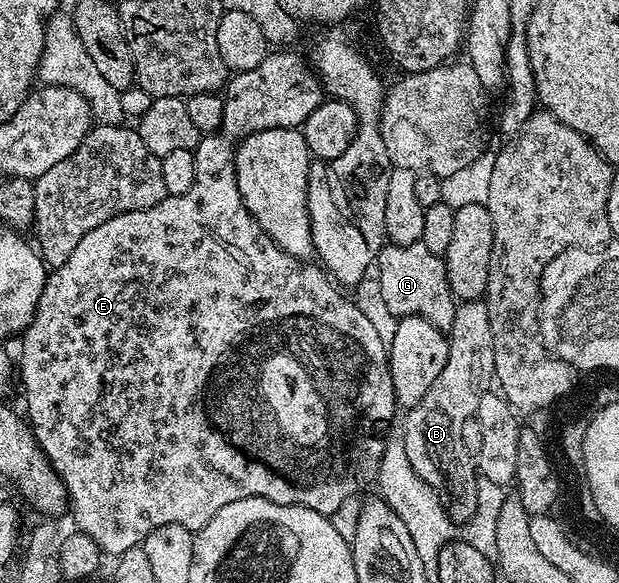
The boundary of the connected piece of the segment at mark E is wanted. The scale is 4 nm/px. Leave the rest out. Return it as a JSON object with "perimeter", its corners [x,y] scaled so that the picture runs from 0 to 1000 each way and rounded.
{"perimeter":[[[438,87],[433,89],[428,101],[422,101],[422,108],[415,108],[415,115],[409,115],[409,122],[378,127],[363,148],[360,196],[357,197],[354,220],[344,228],[323,233],[321,250],[312,259],[315,264],[312,273],[312,321],[305,321],[305,328],[299,328],[299,334],[270,336],[263,345],[254,348],[252,353],[241,355],[237,360],[212,360],[207,365],[192,367],[186,374],[176,376],[174,381],[163,383],[150,396],[144,396],[131,410],[124,424],[118,425],[105,453],[95,461],[82,461],[78,467],[76,484],[66,499],[66,513],[60,520],[60,533],[53,540],[44,566],[34,573],[37,600],[32,602],[31,612],[27,605],[27,640],[29,645],[31,640],[37,645],[37,667],[44,672],[42,720],[50,731],[50,738],[57,741],[57,751],[65,767],[68,767],[69,777],[81,787],[84,801],[89,803],[92,815],[105,828],[111,861],[111,887],[121,892],[120,906],[126,913],[136,914],[144,925],[150,925],[150,931],[157,931],[162,950],[173,952],[173,949],[179,949],[178,954],[181,957],[192,955],[202,945],[208,945],[208,938],[229,935],[234,923],[241,918],[241,911],[247,911],[254,904],[267,904],[267,897],[286,897],[292,904],[310,911],[328,907],[331,897],[338,897],[338,890],[344,890],[344,883],[351,883],[351,877],[357,877],[357,870],[363,870],[363,863],[376,863],[383,856],[420,852],[441,863],[499,870],[514,880],[541,883],[541,878],[585,835],[586,825],[596,823],[598,818],[601,823],[612,810],[616,780],[622,774],[628,755],[625,727],[637,719],[638,707],[641,707],[632,631],[625,621],[627,593],[616,588],[616,575],[609,575],[609,566],[603,563],[603,554],[596,554],[593,542],[583,540],[583,533],[574,525],[572,515],[565,508],[553,509],[546,503],[549,497],[538,487],[536,477],[514,453],[485,451],[478,443],[468,441],[459,427],[449,427],[433,410],[425,391],[412,381],[405,372],[404,362],[396,355],[386,324],[376,321],[376,285],[380,281],[383,245],[391,244],[393,237],[401,235],[402,230],[418,228],[425,221],[483,221],[493,211],[493,204],[499,204],[499,197],[506,197],[511,184],[525,172],[525,154],[514,130],[507,123],[499,122],[493,105],[491,111],[488,101],[477,91],[444,91],[444,87]]]}

